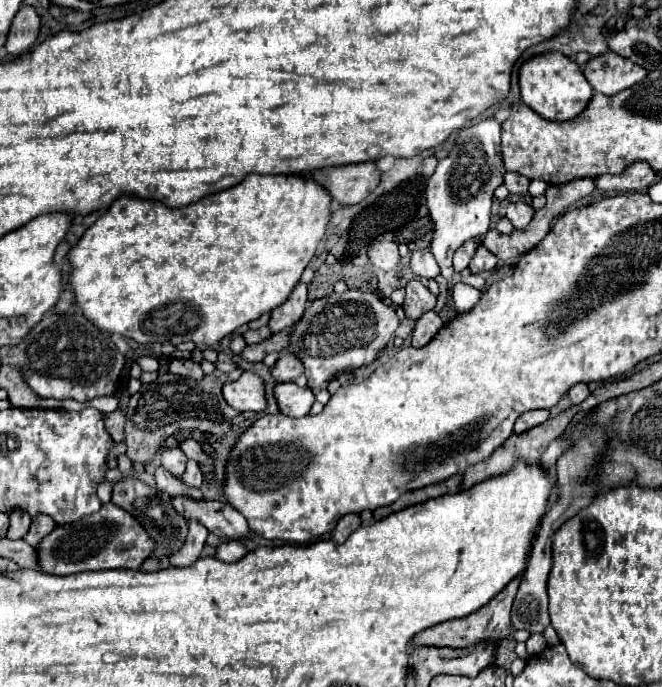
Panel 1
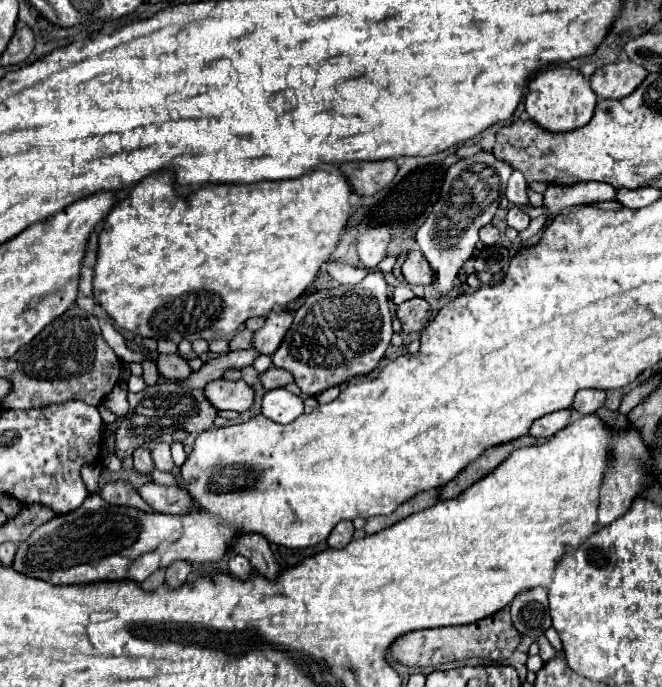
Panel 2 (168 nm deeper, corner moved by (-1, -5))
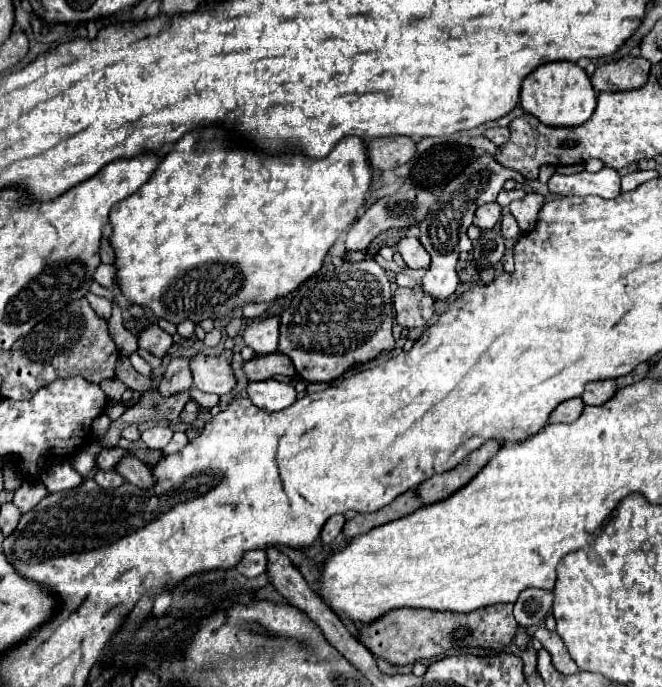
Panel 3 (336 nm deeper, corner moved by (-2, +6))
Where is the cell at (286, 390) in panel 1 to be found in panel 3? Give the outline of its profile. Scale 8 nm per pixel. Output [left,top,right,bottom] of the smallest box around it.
[247,379,297,411]

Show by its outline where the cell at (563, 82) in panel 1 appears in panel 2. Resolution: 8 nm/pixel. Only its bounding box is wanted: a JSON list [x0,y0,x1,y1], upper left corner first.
[524,66,598,132]

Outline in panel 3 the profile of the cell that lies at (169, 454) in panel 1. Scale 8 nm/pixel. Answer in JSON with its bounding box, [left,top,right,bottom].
[141,426,173,449]

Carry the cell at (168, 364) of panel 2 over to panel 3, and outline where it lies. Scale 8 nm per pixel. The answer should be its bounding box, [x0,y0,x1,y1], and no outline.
[139,325,173,357]

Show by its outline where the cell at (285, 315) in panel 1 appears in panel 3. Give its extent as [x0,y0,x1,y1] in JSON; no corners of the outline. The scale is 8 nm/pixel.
[243,317,279,355]

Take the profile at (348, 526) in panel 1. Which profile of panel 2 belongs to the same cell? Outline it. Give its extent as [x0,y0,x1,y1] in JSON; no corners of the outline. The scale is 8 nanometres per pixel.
[328,522,354,548]

